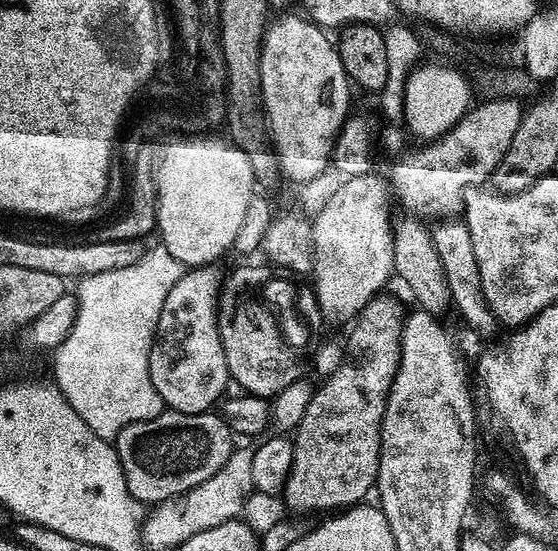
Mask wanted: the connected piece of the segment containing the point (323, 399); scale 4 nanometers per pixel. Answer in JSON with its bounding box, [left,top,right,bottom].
[283,295,407,515]

